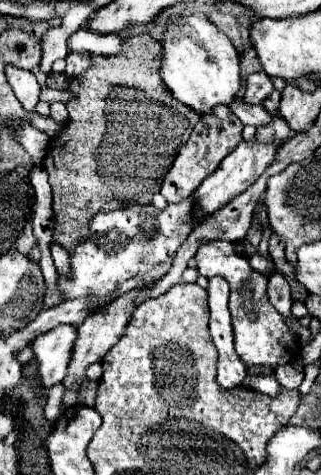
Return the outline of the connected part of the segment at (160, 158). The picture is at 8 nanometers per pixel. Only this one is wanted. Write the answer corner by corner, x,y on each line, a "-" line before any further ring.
139,34
123,40
123,52
119,56
93,56
91,68
83,76
71,80
69,90
77,94
77,100
67,102
67,126
61,136
51,140
43,160
53,188
53,242
67,252
73,252
73,248
91,236
89,222
95,214
131,204
149,204
151,196
159,192
161,180
171,168
177,150
187,142
193,124
199,122
201,116
197,112
175,102
159,76
159,68
161,44
147,34

